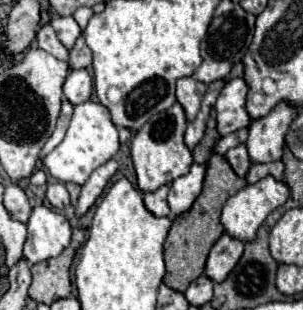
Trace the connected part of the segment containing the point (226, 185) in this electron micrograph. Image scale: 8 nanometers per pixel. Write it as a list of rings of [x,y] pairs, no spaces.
[[[211,114],[207,120],[207,130],[205,136],[201,138],[201,142],[197,144],[197,148],[193,150],[193,158],[197,164],[207,164],[207,174],[205,174],[205,184],[203,184],[203,192],[199,194],[199,198],[193,202],[193,206],[183,212],[181,216],[177,216],[173,220],[173,226],[169,230],[169,236],[165,240],[165,266],[167,266],[167,276],[165,276],[165,284],[177,292],[185,292],[187,286],[197,280],[203,274],[205,268],[205,260],[207,254],[211,250],[211,246],[221,238],[223,234],[223,226],[219,222],[221,216],[221,208],[225,204],[225,200],[233,194],[237,194],[239,190],[243,190],[247,186],[245,178],[239,178],[229,162],[219,156],[213,154],[213,144],[219,140],[221,136],[215,130],[215,116]]]

